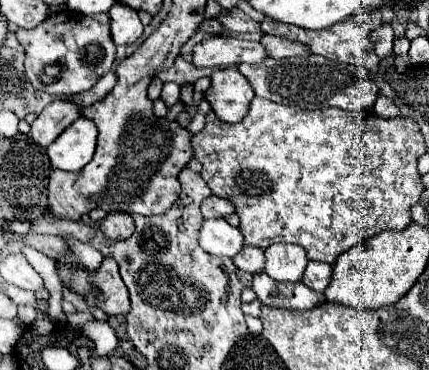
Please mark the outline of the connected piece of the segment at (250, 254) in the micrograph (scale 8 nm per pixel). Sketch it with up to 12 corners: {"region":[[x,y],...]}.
{"region":[[244,245],[234,257],[238,269],[260,273],[264,249]]}

